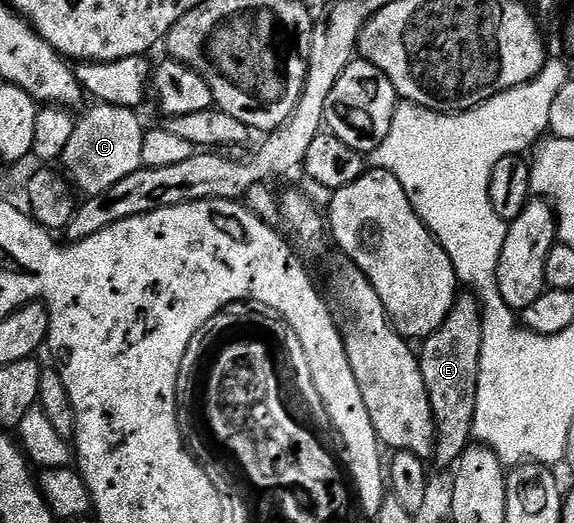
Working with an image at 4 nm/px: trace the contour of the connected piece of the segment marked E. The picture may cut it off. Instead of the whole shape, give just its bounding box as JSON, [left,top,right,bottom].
[419,292,482,467]

